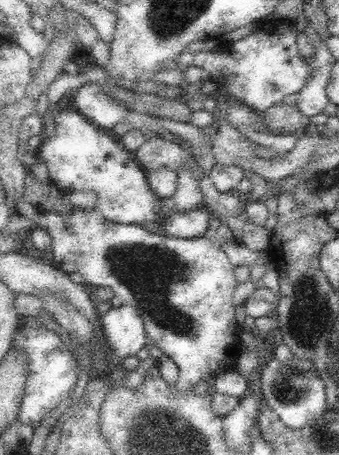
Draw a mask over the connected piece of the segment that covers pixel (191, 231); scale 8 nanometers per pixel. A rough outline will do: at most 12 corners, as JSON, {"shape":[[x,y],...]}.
{"shape":[[191,210],[161,221],[171,238],[197,238],[209,229],[209,212]]}

